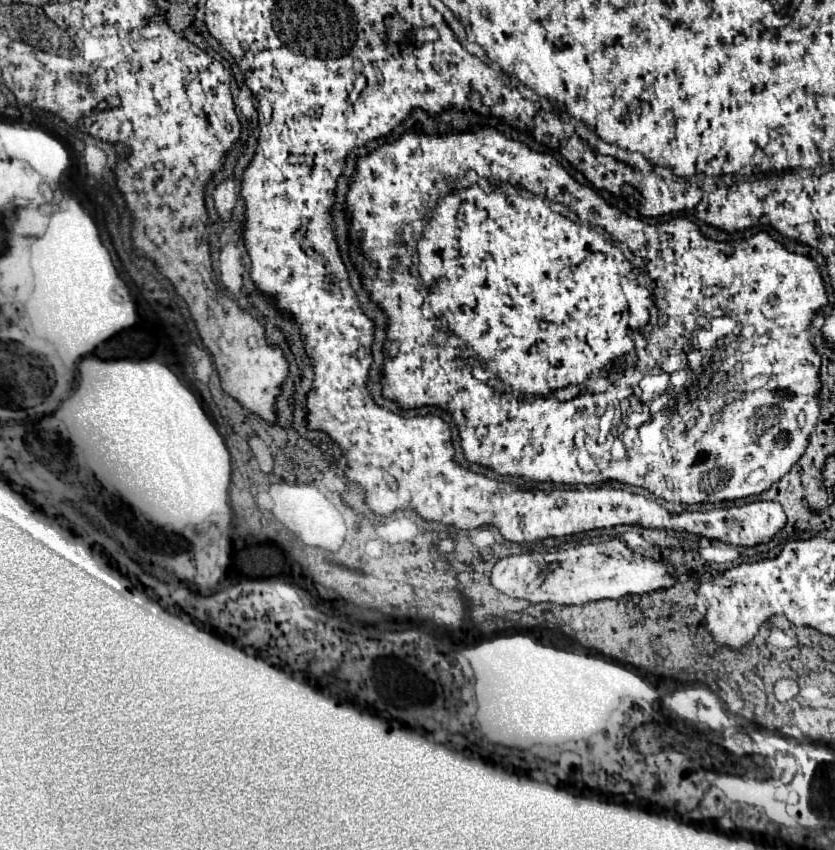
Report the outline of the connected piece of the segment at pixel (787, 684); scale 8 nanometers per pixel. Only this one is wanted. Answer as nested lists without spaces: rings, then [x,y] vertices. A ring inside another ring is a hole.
[[[782,678],[774,684],[774,696],[780,700],[780,702],[786,702],[786,700],[792,700],[794,696],[798,694],[798,684],[790,678]]]

